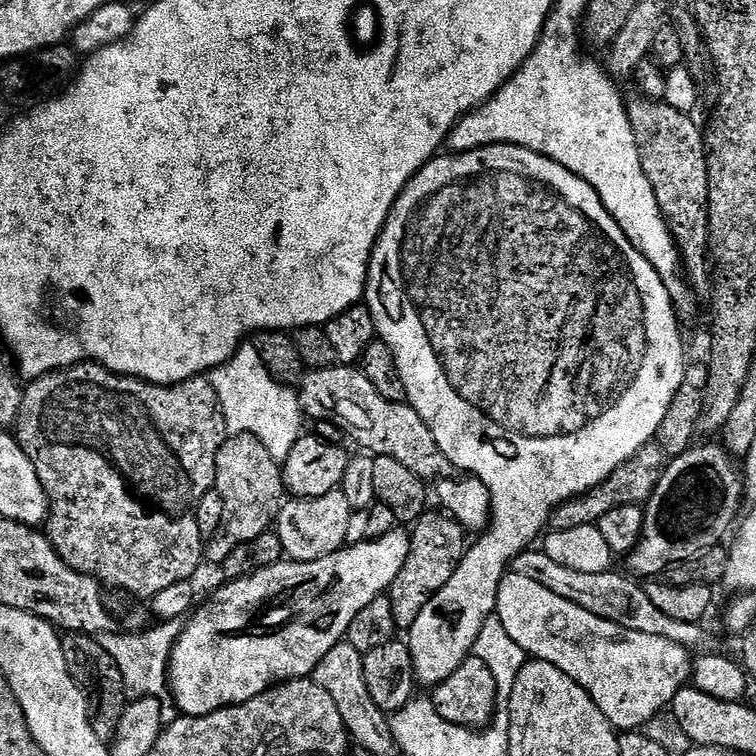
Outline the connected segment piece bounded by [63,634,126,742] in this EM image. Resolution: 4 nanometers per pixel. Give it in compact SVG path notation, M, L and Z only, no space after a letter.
M68 634L63 637L63 642L66 666L74 682L84 691L84 696L88 699L88 720L92 723L94 734L98 734L98 738L102 741L111 741L116 735L116 727L120 715L124 713L126 703L122 673L114 658L102 648L97 637Z

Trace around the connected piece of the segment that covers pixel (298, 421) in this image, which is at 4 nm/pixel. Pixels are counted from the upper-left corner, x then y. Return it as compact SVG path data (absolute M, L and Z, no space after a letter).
M250 342L241 343L226 363L219 364L212 369L208 374L208 379L218 394L218 402L222 406L222 414L226 418L229 433L254 434L254 438L258 438L258 442L262 442L262 446L266 446L270 458L283 462L290 454L290 450L294 450L294 446L300 441L300 437L305 431L306 417L300 407L299 395L291 387L279 384L266 370L256 346Z

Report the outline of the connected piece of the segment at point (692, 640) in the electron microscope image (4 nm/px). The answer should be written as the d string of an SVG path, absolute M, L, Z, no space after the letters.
M529 550L518 554L512 559L510 572L513 576L530 578L538 582L538 586L546 586L546 590L554 590L554 594L590 610L595 616L606 618L646 638L669 640L689 650L695 650L704 640L703 627L700 624L678 622L674 618L669 618L667 614L662 614L662 610L658 610L658 606L650 602L650 594L646 594L644 584L637 582L631 575L619 576L616 570L606 572L570 570L570 566L550 558L543 550Z

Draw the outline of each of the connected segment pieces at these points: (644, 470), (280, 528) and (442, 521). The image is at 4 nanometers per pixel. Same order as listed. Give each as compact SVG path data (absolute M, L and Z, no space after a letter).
M653 442L642 446L638 454L634 454L625 464L618 466L618 470L614 470L614 474L610 474L610 478L603 480L598 487L572 500L565 500L552 513L551 531L574 530L574 526L586 526L587 524L599 525L602 514L610 514L610 510L618 510L618 506L647 505L665 467L666 457L659 444Z
M342 491L322 494L322 498L309 500L289 499L281 507L274 521L274 531L282 542L284 555L289 560L317 560L345 547L353 510Z
M425 511L424 515L411 525L408 557L390 589L394 622L400 630L411 628L418 614L422 614L426 602L430 602L434 594L438 594L438 590L442 590L442 586L450 582L450 574L454 574L466 551L466 529L443 511L432 511Z

